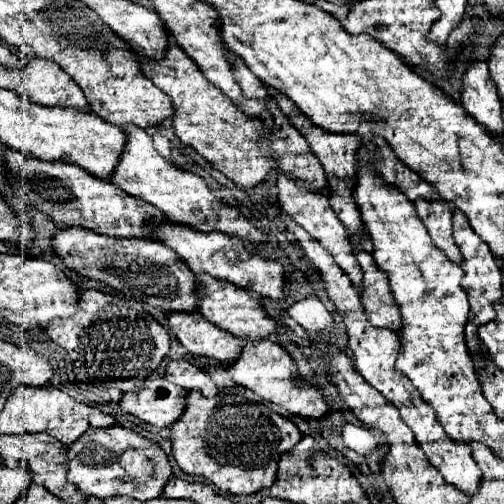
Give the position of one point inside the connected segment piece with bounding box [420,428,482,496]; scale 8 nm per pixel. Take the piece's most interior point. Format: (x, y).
(454, 461)

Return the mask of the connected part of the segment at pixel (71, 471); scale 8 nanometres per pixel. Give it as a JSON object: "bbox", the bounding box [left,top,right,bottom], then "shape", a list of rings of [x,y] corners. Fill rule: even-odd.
{"bbox":[68,426,172,502],"shape":[[[120,426],[108,430],[88,430],[70,446],[68,462],[68,480],[82,492],[94,494],[102,500],[112,496],[128,496],[140,502],[160,498],[168,478],[172,476],[168,456],[156,442]]]}

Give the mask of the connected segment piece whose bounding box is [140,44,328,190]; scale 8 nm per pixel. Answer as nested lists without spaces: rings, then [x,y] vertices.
[[[170,44],[166,58],[160,62],[144,62],[140,58],[142,72],[154,80],[154,84],[172,98],[174,104],[174,132],[184,144],[190,144],[200,156],[204,156],[216,170],[226,174],[236,186],[248,190],[256,188],[270,178],[284,156],[296,156],[296,180],[304,180],[318,190],[326,190],[326,174],[318,158],[312,154],[306,138],[290,124],[290,120],[280,112],[274,98],[270,98],[266,86],[246,68],[246,64],[232,52],[226,54],[232,62],[232,72],[240,82],[246,98],[268,98],[268,108],[274,114],[276,130],[270,132],[258,118],[248,118],[218,86],[208,82],[196,62],[186,56],[186,52]]]

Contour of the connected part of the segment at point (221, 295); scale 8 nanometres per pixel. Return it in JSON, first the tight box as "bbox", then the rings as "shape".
{"bbox":[198,274,278,340],"shape":[[[204,274],[200,288],[198,288],[198,298],[200,298],[200,306],[198,312],[208,318],[210,322],[214,322],[216,326],[232,332],[238,338],[244,340],[260,340],[260,338],[272,338],[278,332],[278,326],[274,322],[274,318],[270,318],[266,314],[266,310],[262,308],[262,300],[256,294],[250,294],[244,288],[238,288],[230,282],[224,280],[216,280],[208,274]]]}

